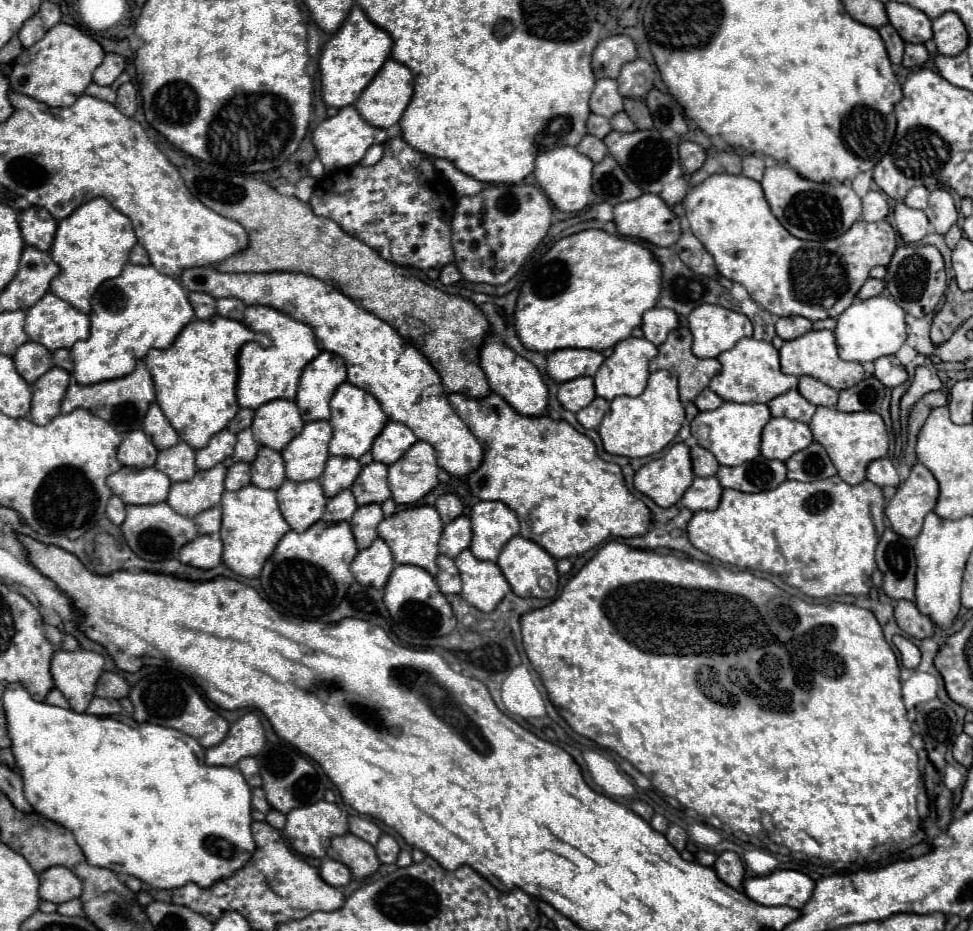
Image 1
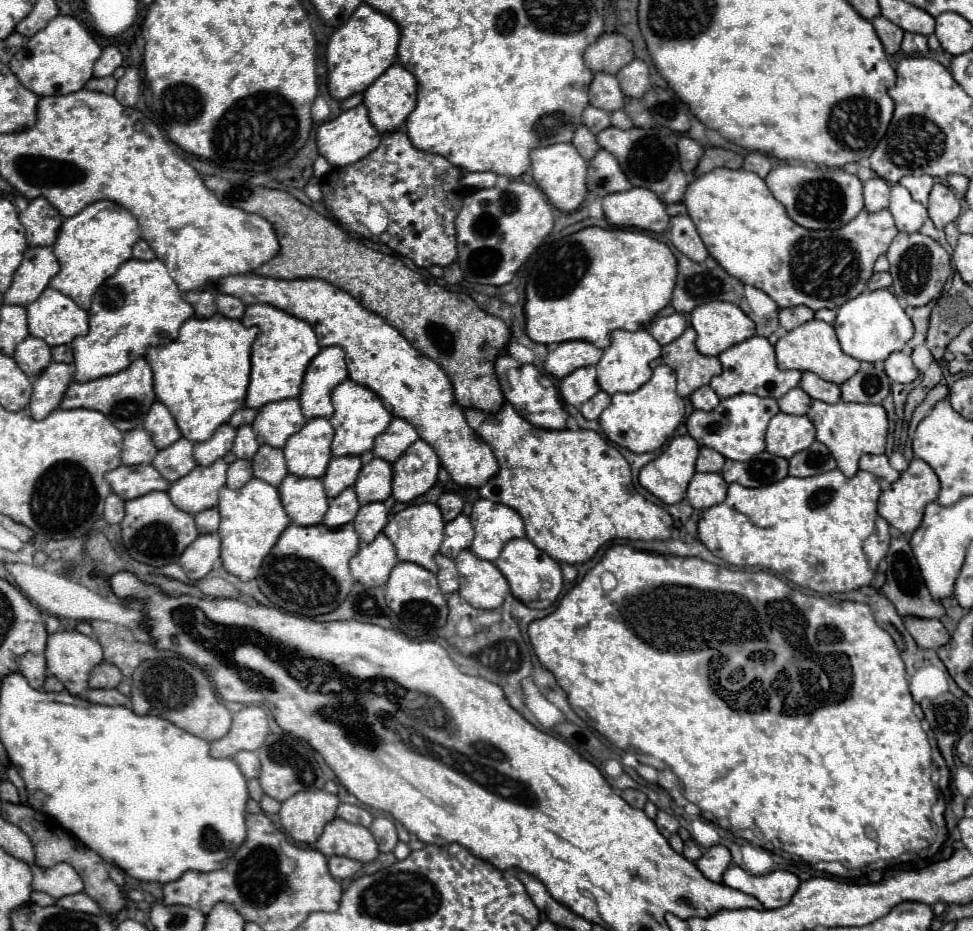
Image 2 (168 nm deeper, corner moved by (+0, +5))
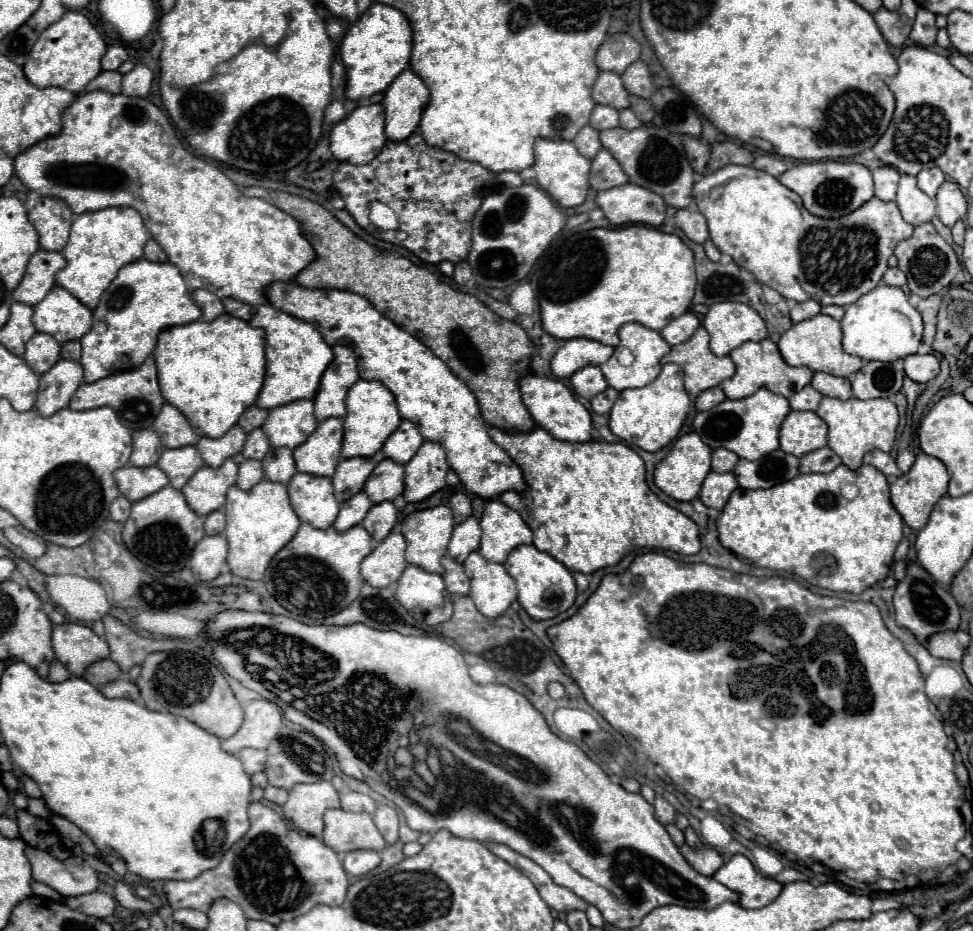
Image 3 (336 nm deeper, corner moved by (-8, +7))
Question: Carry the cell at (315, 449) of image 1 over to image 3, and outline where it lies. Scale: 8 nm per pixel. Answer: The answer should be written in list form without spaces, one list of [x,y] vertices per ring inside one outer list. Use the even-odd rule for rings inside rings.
[[[327,418],[317,424],[315,432],[293,450],[297,472],[311,476],[333,476],[343,442],[343,420]]]

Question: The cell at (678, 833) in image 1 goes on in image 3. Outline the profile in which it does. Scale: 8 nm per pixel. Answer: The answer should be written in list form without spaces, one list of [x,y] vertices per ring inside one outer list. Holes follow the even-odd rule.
[[[655,796],[653,808],[655,808],[655,818],[657,818],[663,826],[669,824],[669,822],[675,822],[675,808],[673,808],[663,796]]]

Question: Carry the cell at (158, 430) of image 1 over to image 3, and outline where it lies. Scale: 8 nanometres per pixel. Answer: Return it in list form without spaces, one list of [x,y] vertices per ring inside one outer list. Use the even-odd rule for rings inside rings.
[[[165,404],[153,422],[153,430],[159,434],[165,448],[183,448],[197,444],[197,434],[193,432],[187,418],[171,404]]]

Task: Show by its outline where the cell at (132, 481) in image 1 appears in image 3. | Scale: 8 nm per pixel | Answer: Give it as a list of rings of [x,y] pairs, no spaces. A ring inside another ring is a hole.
[[[123,466],[115,470],[115,480],[119,492],[131,502],[143,500],[169,484],[167,476],[163,476],[163,472],[159,472],[157,466],[149,466],[149,468]]]

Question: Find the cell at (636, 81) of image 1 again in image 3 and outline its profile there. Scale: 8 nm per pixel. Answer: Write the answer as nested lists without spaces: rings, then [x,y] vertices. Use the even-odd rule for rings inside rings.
[[[637,60],[635,64],[631,64],[631,66],[623,72],[621,78],[623,78],[623,84],[625,84],[627,92],[633,94],[633,96],[649,98],[649,96],[653,94],[653,90],[655,90],[655,86],[653,86],[653,76],[651,76],[649,68],[647,68],[641,60]]]

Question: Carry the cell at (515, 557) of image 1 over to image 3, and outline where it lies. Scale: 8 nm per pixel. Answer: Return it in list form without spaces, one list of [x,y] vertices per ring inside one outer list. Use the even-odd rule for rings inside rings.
[[[519,546],[509,554],[509,558],[503,566],[517,584],[519,604],[525,608],[525,612],[533,620],[555,618],[557,614],[561,614],[573,606],[575,596],[577,596],[573,572],[567,570],[561,562],[557,562],[553,556],[539,552],[535,546]]]

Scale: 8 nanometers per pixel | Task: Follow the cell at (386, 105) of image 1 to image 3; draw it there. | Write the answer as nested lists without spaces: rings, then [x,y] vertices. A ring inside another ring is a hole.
[[[401,72],[385,90],[385,134],[393,142],[407,140],[419,126],[421,114],[429,102],[429,90],[413,72]]]

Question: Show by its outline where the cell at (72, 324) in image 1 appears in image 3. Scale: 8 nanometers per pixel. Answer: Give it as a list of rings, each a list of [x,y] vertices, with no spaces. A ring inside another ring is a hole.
[[[55,286],[37,306],[33,306],[37,332],[51,334],[57,342],[79,340],[91,330],[91,310],[65,288]]]

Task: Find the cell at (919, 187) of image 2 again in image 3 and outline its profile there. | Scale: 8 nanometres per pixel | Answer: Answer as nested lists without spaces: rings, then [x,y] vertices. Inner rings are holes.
[[[927,168],[923,172],[917,174],[917,182],[919,182],[919,188],[929,194],[931,198],[935,198],[937,194],[937,188],[945,182],[945,174],[941,172],[941,168]]]

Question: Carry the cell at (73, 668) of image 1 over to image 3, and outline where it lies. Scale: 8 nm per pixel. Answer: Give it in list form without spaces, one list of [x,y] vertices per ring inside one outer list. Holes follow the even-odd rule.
[[[63,622],[53,628],[55,658],[73,674],[81,676],[89,664],[107,658],[107,642],[89,626]]]

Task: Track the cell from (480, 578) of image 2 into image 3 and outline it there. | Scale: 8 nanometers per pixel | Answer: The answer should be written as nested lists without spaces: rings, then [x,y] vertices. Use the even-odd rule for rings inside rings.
[[[473,552],[463,562],[471,582],[471,600],[487,618],[501,616],[517,598],[515,580],[501,564],[487,562],[479,552]]]

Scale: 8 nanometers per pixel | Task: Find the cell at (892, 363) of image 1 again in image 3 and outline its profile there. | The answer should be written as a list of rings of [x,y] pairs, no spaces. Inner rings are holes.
[[[911,354],[905,358],[905,374],[915,382],[929,382],[939,374],[939,360],[933,354]]]

